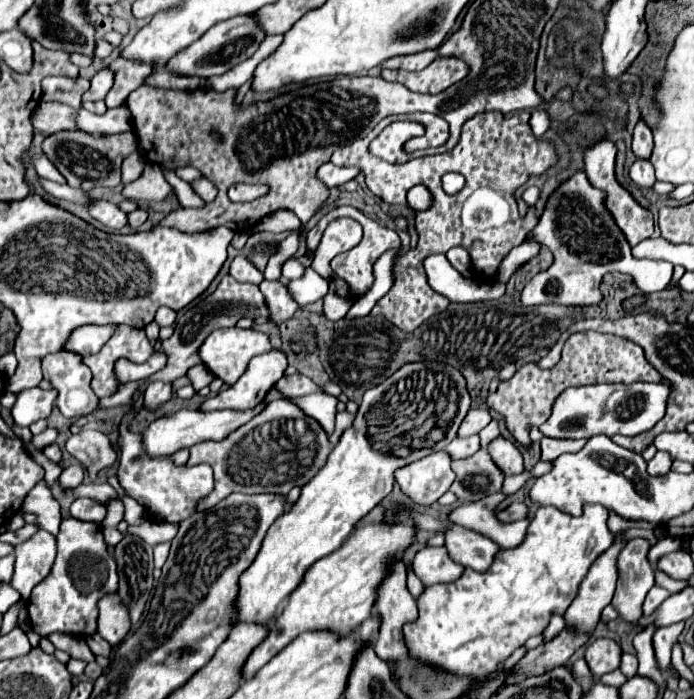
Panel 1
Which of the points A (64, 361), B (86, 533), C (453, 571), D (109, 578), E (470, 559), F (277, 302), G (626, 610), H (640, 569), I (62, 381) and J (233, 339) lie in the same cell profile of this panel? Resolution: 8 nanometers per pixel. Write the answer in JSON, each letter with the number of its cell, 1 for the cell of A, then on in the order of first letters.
{"A":1,"B":2,"C":3,"D":2,"E":4,"F":5,"G":6,"H":6,"I":1,"J":7}

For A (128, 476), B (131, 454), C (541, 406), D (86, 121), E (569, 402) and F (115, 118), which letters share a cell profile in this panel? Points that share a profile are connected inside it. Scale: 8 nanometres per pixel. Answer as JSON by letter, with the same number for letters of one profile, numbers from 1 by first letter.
{"A":1,"B":1,"C":2,"D":3,"E":4,"F":3}

